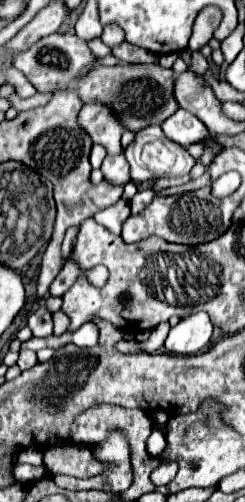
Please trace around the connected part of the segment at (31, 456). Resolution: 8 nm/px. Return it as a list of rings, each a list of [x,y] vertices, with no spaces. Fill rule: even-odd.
[[[38,449],[20,451],[20,453],[16,455],[16,461],[18,461],[18,463],[28,463],[28,465],[32,465],[32,467],[38,467],[38,465],[42,465],[42,451],[38,451]]]

